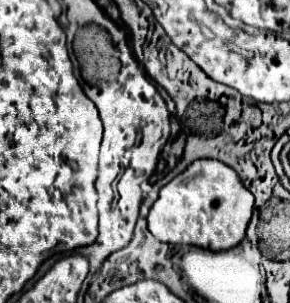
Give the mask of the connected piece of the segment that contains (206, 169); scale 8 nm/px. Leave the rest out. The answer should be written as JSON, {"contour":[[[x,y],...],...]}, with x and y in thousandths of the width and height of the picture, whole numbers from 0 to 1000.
{"contour":[[[683,525],[552,624],[552,650],[510,710],[510,756],[559,802],[779,828],[841,789],[869,677],[876,650],[834,611],[807,558],[745,525]]]}

